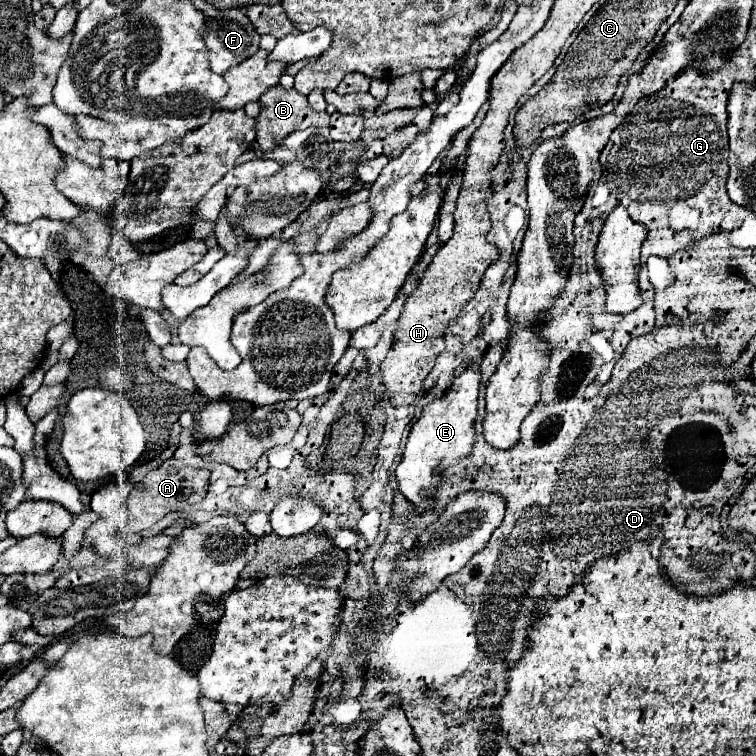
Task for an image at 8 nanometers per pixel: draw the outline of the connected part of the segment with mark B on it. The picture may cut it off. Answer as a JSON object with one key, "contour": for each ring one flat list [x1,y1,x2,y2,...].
{"contour":[[282,86,270,88,262,98,262,112,256,118,256,130,258,130,258,144,262,148,262,152,270,152,276,144,280,144,280,140,284,140,284,136,288,136,288,132,294,130,304,130,310,126,328,126,330,122,330,114,328,112,316,112,312,108,308,108,308,100,306,96,298,94,294,88,292,90,284,90]]}

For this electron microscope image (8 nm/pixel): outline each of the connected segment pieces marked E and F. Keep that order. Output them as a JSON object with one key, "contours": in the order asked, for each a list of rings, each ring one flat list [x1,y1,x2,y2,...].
{"contours":[[[468,368,464,374,460,374,454,380,452,388,444,396,434,398,424,408,420,420,412,426,412,432,404,446,404,458,396,468,396,478,398,478,398,490,404,494,406,500,414,504,418,516,422,516,426,510,434,506,436,490,442,484,444,472,450,466,458,464,462,458,470,456,476,444,474,420,478,414,476,408,478,386,480,386,480,372]],[[240,8,224,10,220,18,208,20,206,44,210,50,210,68,216,74,226,74,232,66,254,56,258,42,260,36]]]}

